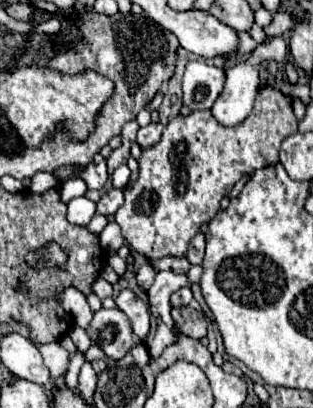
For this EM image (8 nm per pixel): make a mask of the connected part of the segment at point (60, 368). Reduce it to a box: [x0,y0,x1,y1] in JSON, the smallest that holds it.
[39,343,70,379]

